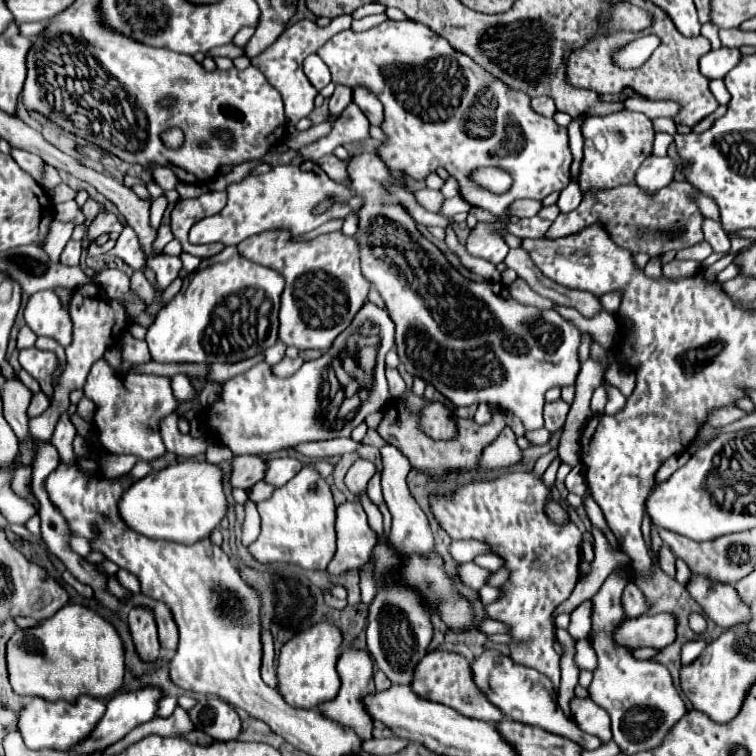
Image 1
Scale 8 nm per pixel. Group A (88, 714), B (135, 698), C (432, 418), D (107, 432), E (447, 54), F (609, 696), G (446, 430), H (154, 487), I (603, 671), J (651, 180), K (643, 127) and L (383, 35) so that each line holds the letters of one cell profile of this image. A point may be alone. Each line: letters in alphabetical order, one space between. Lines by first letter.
A
B
C G
D
E L
F I
H
J
K

